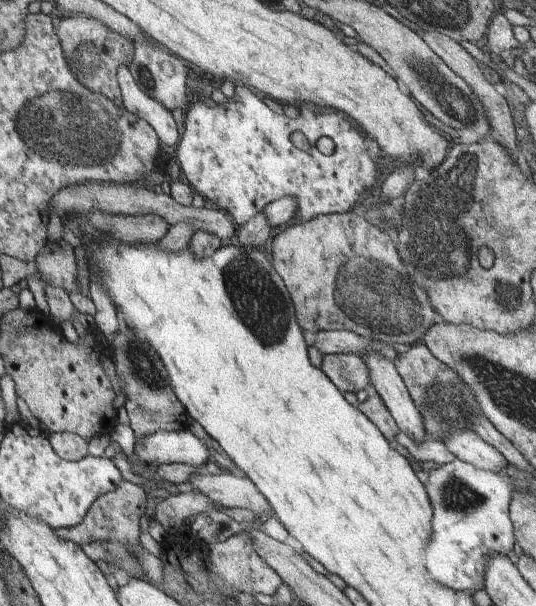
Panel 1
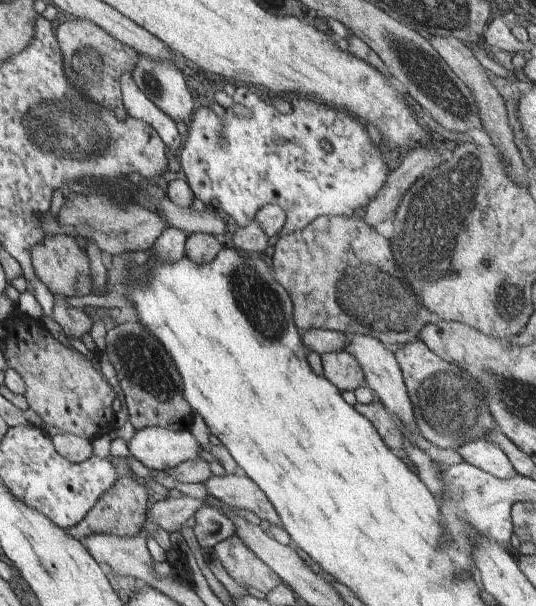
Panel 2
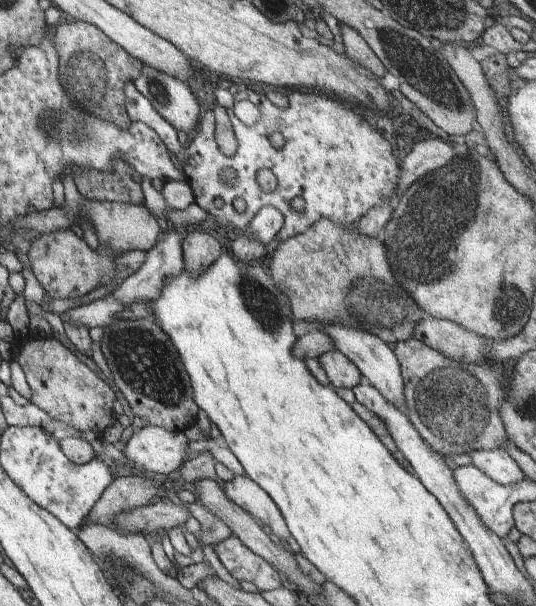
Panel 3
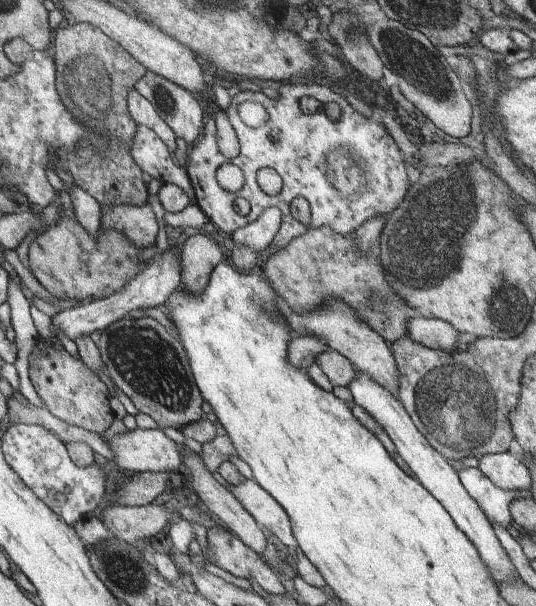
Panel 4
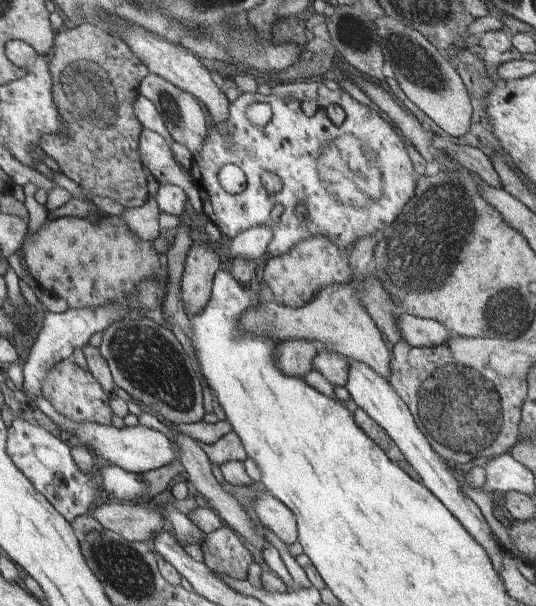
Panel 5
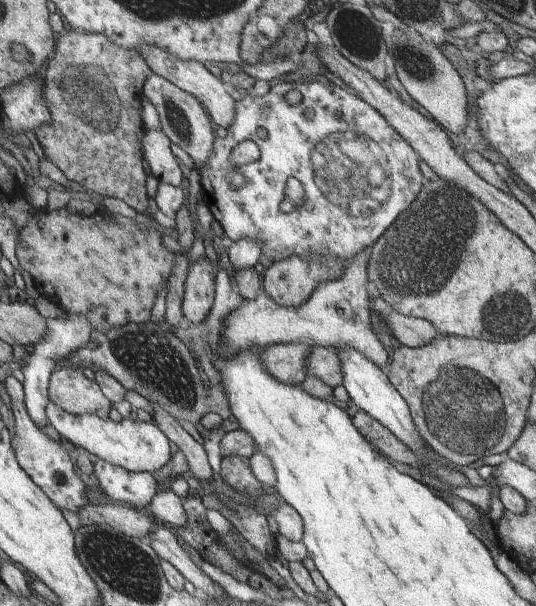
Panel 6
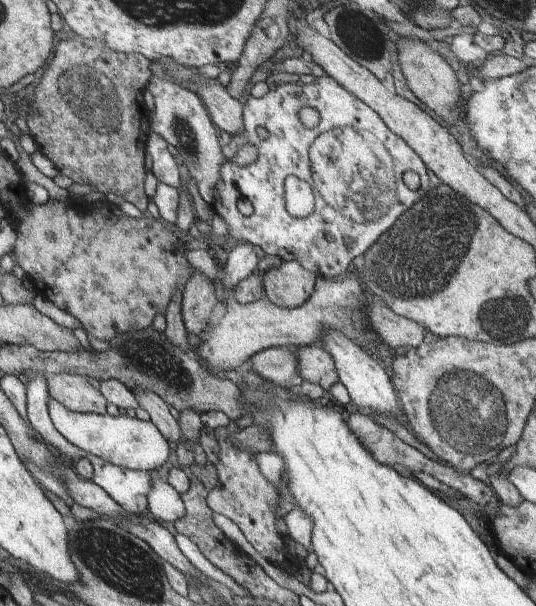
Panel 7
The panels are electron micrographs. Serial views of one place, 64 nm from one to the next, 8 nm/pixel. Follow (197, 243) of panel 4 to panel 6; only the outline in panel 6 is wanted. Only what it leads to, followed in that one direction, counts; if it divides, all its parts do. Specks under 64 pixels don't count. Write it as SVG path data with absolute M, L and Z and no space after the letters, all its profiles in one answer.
M211 261L191 264L184 283L182 310L190 324L205 322L215 301L215 273Z

